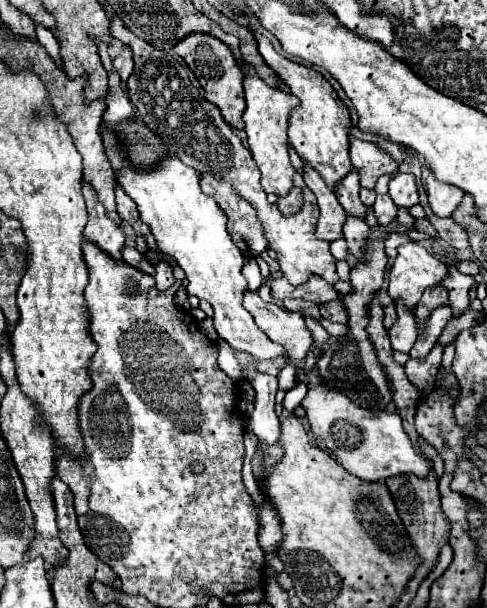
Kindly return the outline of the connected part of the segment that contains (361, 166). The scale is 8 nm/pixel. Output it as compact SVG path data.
M360 139L350 141L350 157L360 175L360 185L366 189L374 189L378 177L394 175L398 171L398 163L392 155L382 151L378 145L370 145Z

